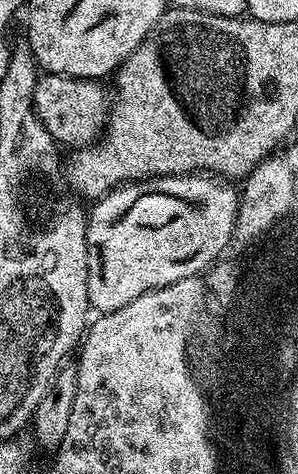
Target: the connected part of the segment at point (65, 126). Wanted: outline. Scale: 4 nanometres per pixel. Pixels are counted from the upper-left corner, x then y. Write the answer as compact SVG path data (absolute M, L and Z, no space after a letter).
M41 74L34 89L34 109L42 125L51 133L57 144L68 146L68 149L87 147L96 142L104 134L110 110L110 95L100 88L101 84L95 79L72 79L68 75Z

